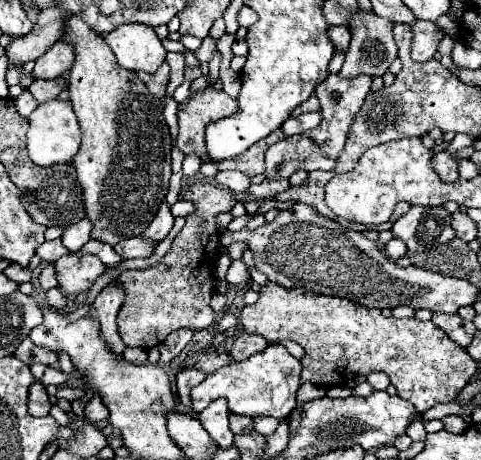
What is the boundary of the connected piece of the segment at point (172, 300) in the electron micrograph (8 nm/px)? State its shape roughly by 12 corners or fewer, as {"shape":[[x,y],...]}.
{"shape":[[205,179],[153,267],[123,271],[117,325],[151,349],[217,317],[215,217],[237,199]]}

